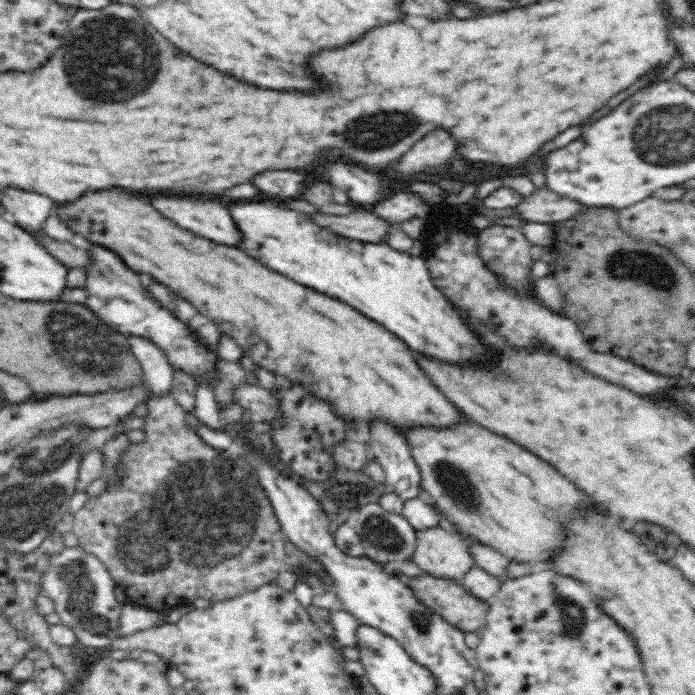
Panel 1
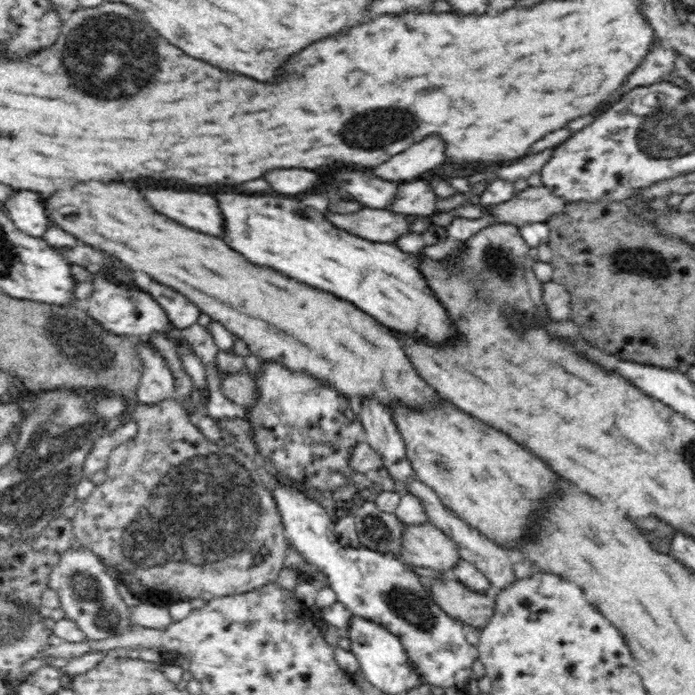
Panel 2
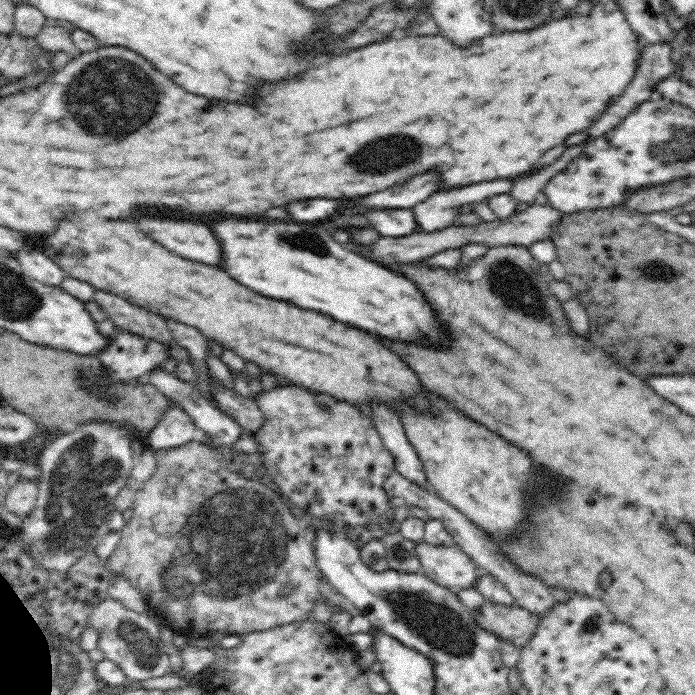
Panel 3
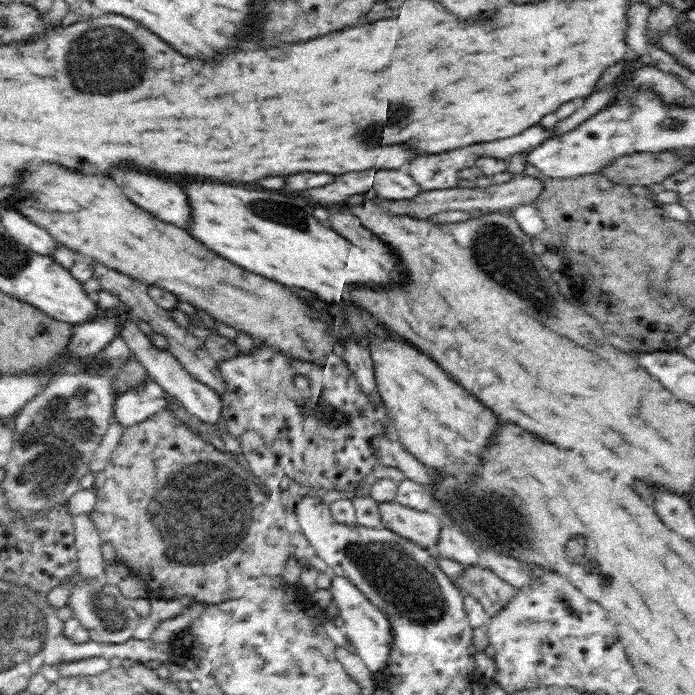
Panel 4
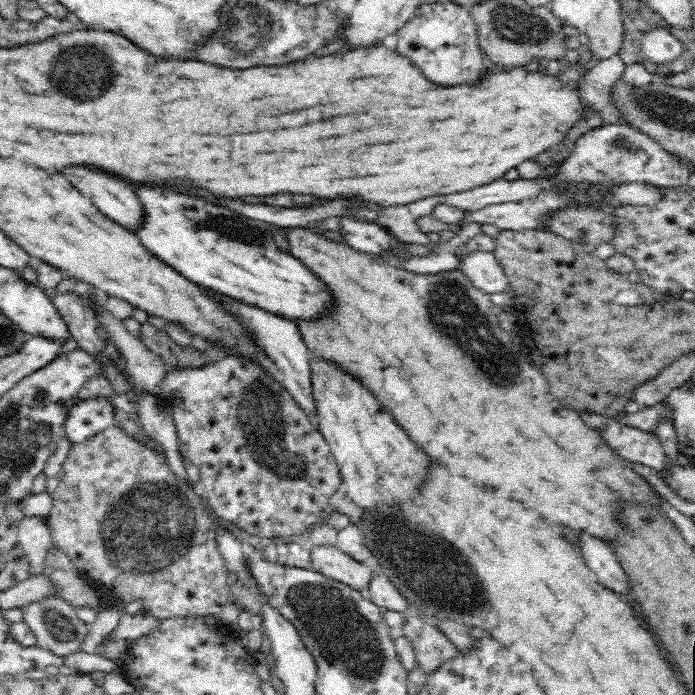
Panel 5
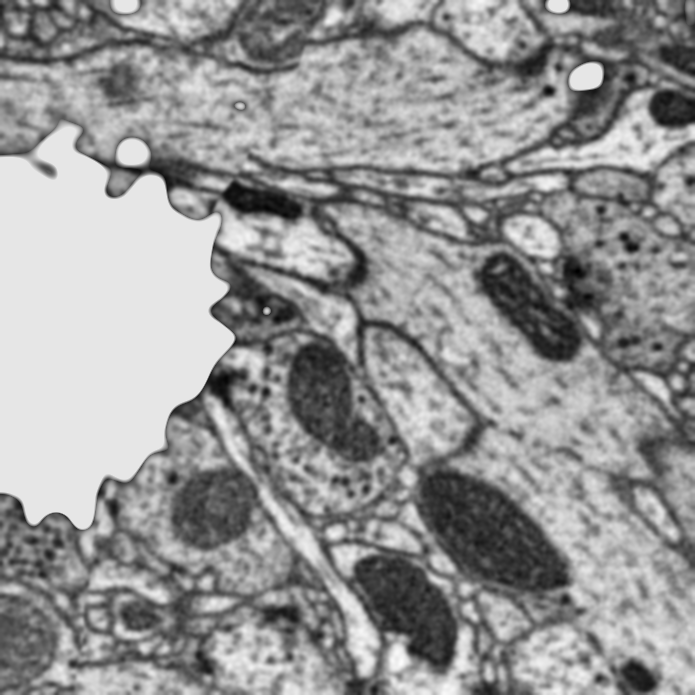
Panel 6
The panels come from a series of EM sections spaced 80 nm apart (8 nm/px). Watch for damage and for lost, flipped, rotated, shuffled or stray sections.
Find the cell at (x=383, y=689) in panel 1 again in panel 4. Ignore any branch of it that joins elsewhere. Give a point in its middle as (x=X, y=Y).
(x=369, y=629)

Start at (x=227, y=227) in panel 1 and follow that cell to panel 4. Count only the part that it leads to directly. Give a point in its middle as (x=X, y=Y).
(x=168, y=202)

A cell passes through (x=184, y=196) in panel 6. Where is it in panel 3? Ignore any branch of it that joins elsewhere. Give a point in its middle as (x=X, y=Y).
(x=293, y=262)

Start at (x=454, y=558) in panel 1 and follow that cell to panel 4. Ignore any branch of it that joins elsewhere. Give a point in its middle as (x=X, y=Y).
(x=421, y=528)

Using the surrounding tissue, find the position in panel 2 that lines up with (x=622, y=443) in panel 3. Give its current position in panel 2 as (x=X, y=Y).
(x=598, y=428)

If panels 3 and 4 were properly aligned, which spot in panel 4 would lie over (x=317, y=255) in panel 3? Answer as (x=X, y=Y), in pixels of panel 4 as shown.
(x=302, y=233)

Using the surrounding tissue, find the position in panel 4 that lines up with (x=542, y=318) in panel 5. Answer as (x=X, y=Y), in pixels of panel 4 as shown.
(x=586, y=256)

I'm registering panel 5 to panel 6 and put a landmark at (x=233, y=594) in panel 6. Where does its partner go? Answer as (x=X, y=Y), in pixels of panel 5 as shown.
(x=166, y=611)

